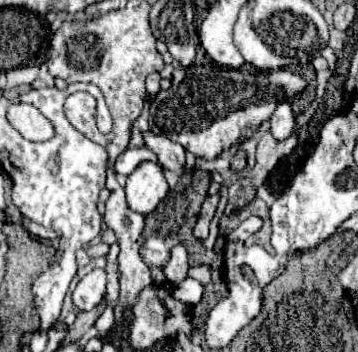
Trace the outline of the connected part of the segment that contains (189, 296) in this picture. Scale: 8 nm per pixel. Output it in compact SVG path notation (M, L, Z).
M185 279L185 281L181 281L179 285L173 285L175 287L175 297L179 299L179 301L183 301L183 303L191 303L191 305L195 305L195 303L199 303L201 301L201 295L203 295L203 291L205 291L205 285L201 285L199 281L195 281L195 279Z

